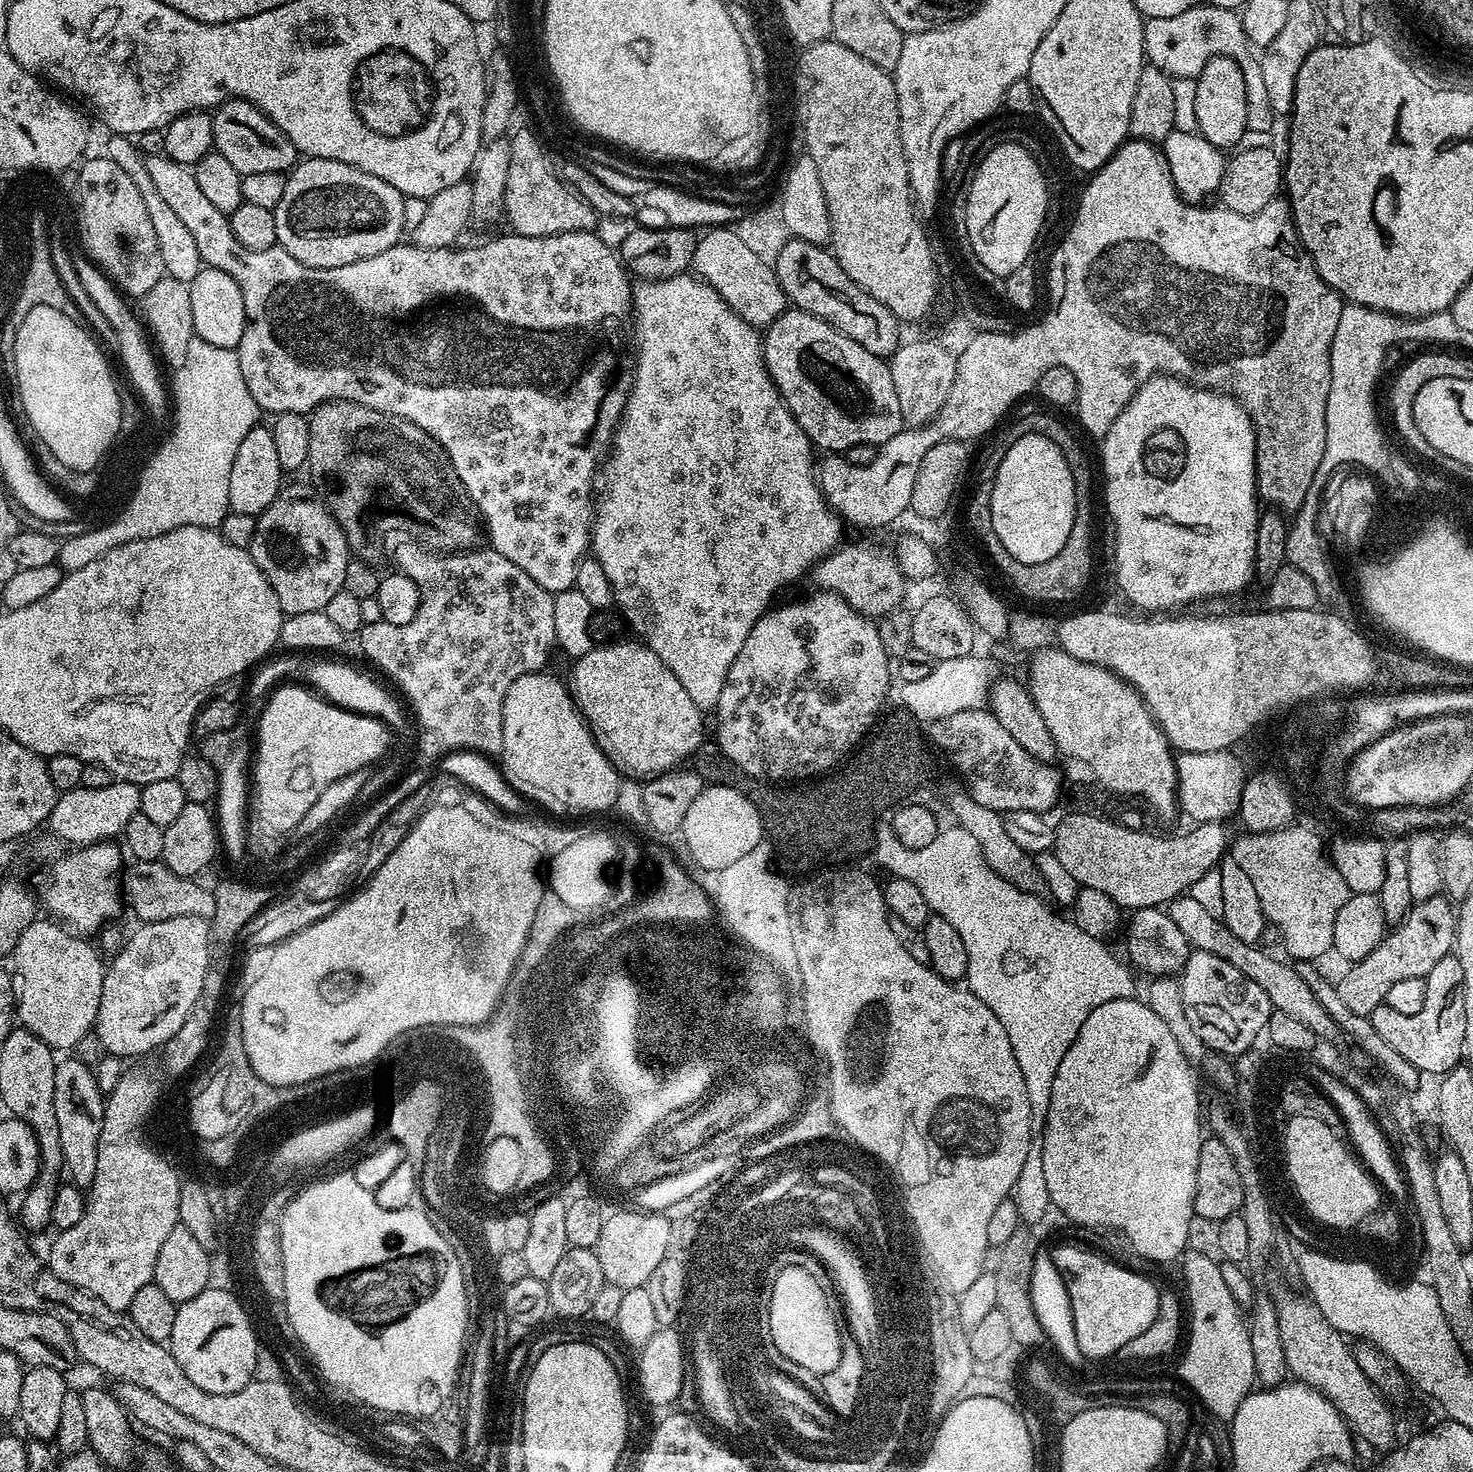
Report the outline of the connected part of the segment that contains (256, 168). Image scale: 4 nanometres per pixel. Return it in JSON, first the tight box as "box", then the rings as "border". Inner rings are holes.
{"box":[212,98,298,176],"border":[[[228,98],[215,109],[212,116],[212,142],[215,151],[220,152],[222,158],[226,158],[226,162],[230,162],[230,166],[234,166],[234,170],[238,170],[241,176],[259,174],[269,170],[287,173],[298,160],[296,147],[292,145],[290,138],[286,138],[286,134],[282,134],[282,130],[278,130],[276,123],[266,114],[262,114],[262,110],[258,110],[245,100]]]}

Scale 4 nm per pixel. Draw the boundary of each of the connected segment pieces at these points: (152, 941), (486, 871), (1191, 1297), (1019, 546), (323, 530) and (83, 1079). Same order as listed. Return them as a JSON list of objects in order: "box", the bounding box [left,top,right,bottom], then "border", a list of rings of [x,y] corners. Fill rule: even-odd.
[{"box":[94,918,210,1057],"border":[[[166,918],[166,922],[141,923],[140,929],[124,944],[124,949],[104,969],[102,1000],[96,1015],[94,1036],[100,1039],[109,1057],[144,1056],[163,1049],[190,1014],[200,997],[209,963],[210,924],[202,918]]]},{"box":[238,796,546,1084],"border":[[[464,796],[464,804],[449,802],[444,808],[436,808],[436,812],[426,813],[428,816],[421,814],[410,834],[402,838],[398,850],[394,850],[394,854],[390,854],[390,858],[382,862],[382,866],[373,876],[367,877],[368,885],[357,896],[349,895],[341,908],[322,915],[301,932],[294,933],[277,944],[262,945],[261,948],[251,949],[247,953],[249,956],[244,964],[244,980],[248,985],[244,988],[244,997],[239,997],[238,1000],[241,1008],[242,1042],[247,1050],[252,1051],[254,1060],[261,1067],[261,1075],[276,1079],[276,1083],[286,1084],[306,1078],[311,1072],[321,1072],[328,1068],[340,1070],[347,1064],[371,1058],[400,1028],[416,1026],[423,1020],[446,1020],[450,1024],[484,1024],[496,1012],[504,996],[507,980],[511,978],[516,960],[527,942],[535,910],[546,887],[542,874],[540,878],[542,858],[532,853],[524,840],[516,840],[512,832],[504,832],[504,824],[500,824],[496,816],[491,816],[484,804],[468,800],[468,796]]]},{"box":[1180,1252,1257,1422],"border":[[[1191,1252],[1182,1260],[1183,1295],[1186,1297],[1187,1315],[1188,1312],[1192,1315],[1192,1325],[1186,1328],[1186,1347],[1183,1349],[1185,1352],[1184,1361],[1180,1364],[1180,1376],[1204,1403],[1206,1411],[1228,1422],[1257,1383],[1249,1325],[1245,1317],[1240,1317],[1241,1305],[1237,1304],[1230,1290],[1226,1290],[1219,1263],[1212,1261],[1204,1252]]]},{"box":[990,432,1076,564],"border":[[[1031,432],[1006,450],[993,480],[990,510],[999,541],[1020,562],[1041,564],[1066,546],[1076,521],[1076,483],[1053,440]]]},{"box":[250,496,350,617],"border":[[[300,496],[284,499],[277,498],[256,517],[256,533],[250,545],[252,557],[270,582],[285,617],[323,612],[326,602],[330,602],[330,598],[334,598],[334,594],[341,592],[344,587],[346,566],[350,559],[348,535],[340,529],[340,523],[332,519],[328,507],[319,499],[303,500]]]},{"box":[54,1060,106,1190],"border":[[[63,1060],[57,1063],[54,1070],[54,1114],[58,1118],[58,1138],[62,1138],[62,1154],[64,1168],[72,1175],[71,1183],[81,1190],[91,1189],[92,1179],[96,1173],[98,1162],[98,1138],[104,1121],[104,1105],[106,1096],[96,1081],[95,1071],[80,1060]]]}]

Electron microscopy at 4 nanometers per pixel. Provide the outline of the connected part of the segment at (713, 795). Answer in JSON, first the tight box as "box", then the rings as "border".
{"box":[680,784,766,872],"border":[[[726,784],[702,788],[687,811],[680,832],[693,862],[704,872],[722,870],[722,866],[738,862],[738,858],[750,854],[750,850],[758,846],[766,836],[764,824],[755,806],[740,793],[739,787]]]}

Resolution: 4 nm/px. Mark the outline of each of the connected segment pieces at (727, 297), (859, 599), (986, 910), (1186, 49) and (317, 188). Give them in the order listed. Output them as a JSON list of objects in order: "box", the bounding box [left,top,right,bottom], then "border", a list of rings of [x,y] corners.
[{"box":[691,226,789,330],"border":[[[728,226],[709,227],[696,242],[691,271],[708,281],[708,285],[730,305],[747,324],[757,330],[767,329],[789,307],[771,263],[762,261]]]},{"box":[812,543,906,618],"border":[[[845,543],[824,556],[812,569],[816,586],[838,593],[852,608],[869,618],[885,617],[897,609],[904,596],[906,577],[899,563],[892,557],[864,544]]]},{"box":[874,822,1133,1125],"border":[[[881,822],[874,831],[874,848],[875,844],[876,860],[888,874],[914,882],[922,898],[926,898],[929,909],[946,918],[946,922],[958,930],[958,938],[962,938],[962,946],[966,946],[968,959],[967,991],[977,996],[1004,1027],[1018,1070],[1022,1072],[1032,1123],[1043,1125],[1050,1106],[1050,1090],[1054,1090],[1054,1074],[1058,1074],[1066,1050],[1070,1050],[1074,1038],[1078,1038],[1082,1022],[1086,1022],[1090,1010],[1102,1006],[1102,1002],[1129,999],[1133,995],[1131,974],[1112,957],[1103,939],[1083,933],[1071,919],[1063,920],[1056,912],[1048,913],[1039,895],[1021,892],[1003,880],[985,862],[979,842],[963,827],[945,827],[930,846],[907,848],[898,842],[891,823]]]},{"box":[1144,2,1278,132],"border":[[[1202,2],[1196,8],[1182,10],[1182,14],[1148,20],[1144,26],[1144,54],[1147,63],[1153,64],[1168,77],[1175,79],[1195,78],[1213,56],[1230,56],[1238,62],[1246,82],[1248,132],[1268,132],[1272,128],[1272,123],[1278,120],[1277,113],[1273,112],[1270,106],[1270,97],[1266,95],[1259,59],[1254,55],[1242,30],[1239,15],[1233,9],[1219,8],[1211,2]]]},{"box":[274,158,406,268],"border":[[[308,158],[303,162],[297,163],[287,173],[286,191],[282,194],[282,202],[278,202],[274,209],[279,247],[285,248],[308,268],[333,268],[382,254],[382,250],[401,243],[403,236],[400,235],[406,232],[402,222],[404,197],[394,190],[394,186],[390,186],[390,182],[382,182],[382,178],[374,178],[374,174],[366,174],[337,160]]]}]

